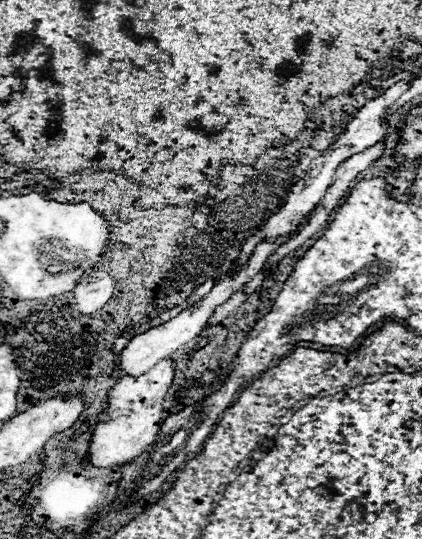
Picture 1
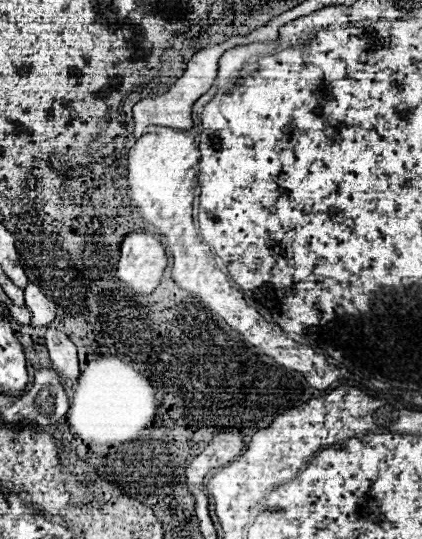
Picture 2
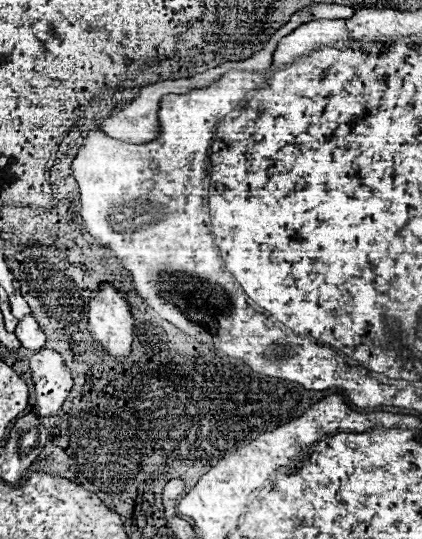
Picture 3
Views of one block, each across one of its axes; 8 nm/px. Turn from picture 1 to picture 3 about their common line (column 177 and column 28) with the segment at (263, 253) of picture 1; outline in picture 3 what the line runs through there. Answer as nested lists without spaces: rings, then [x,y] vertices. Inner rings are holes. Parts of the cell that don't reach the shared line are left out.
[[[32,316],[30,318],[22,318],[18,322],[14,334],[20,340],[22,348],[26,348],[26,350],[40,350],[46,344],[46,336],[44,336],[44,332],[40,330],[40,326],[36,324],[36,320]]]

